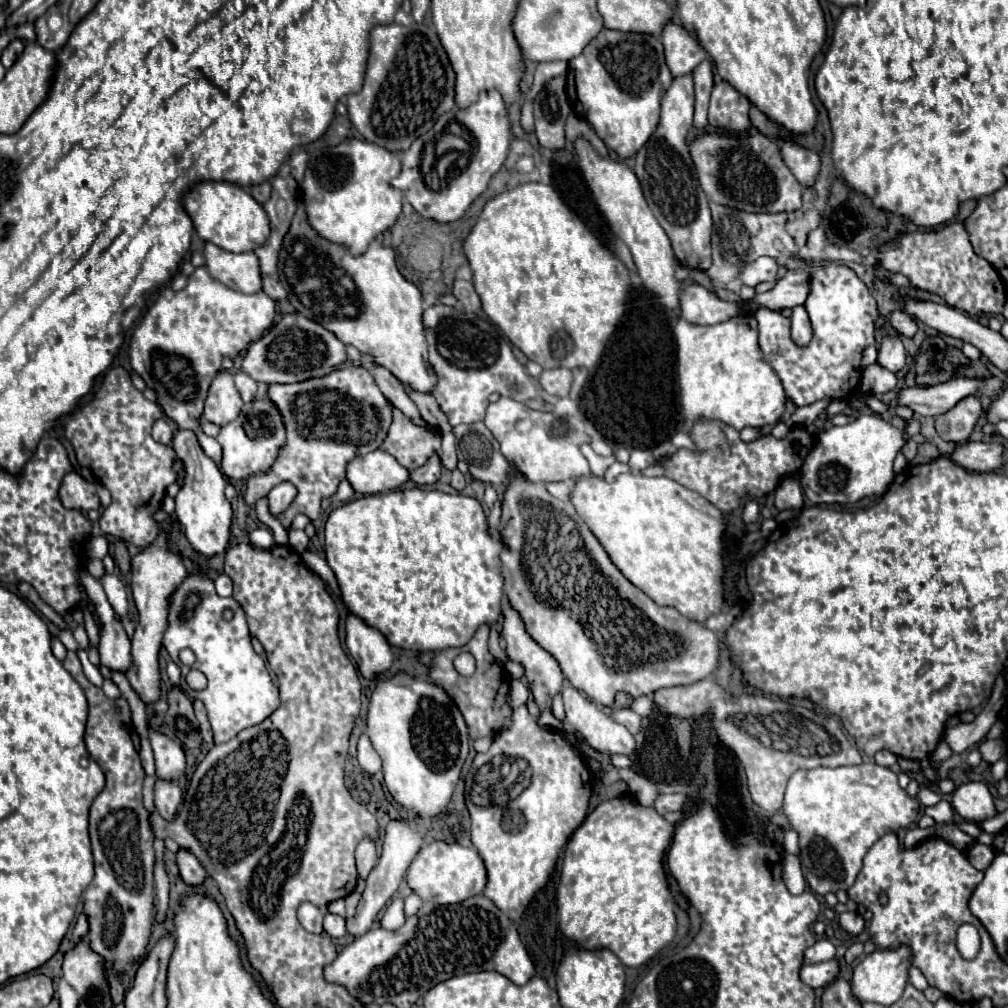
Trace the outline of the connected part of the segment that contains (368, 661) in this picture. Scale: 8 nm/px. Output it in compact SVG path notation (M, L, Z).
M347 614L345 634L349 654L365 678L375 678L379 672L391 668L391 646L379 630L365 624L359 616Z

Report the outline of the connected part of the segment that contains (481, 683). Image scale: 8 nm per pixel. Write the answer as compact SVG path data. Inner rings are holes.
M483 624L465 646L447 648L447 650L437 652L435 662L431 664L431 680L435 680L437 684L443 684L443 688L447 688L447 692L451 692L451 698L455 700L459 710L463 712L463 718L465 718L469 732L471 732L471 738L475 738L475 740L491 734L493 730L497 730L497 732L503 730L511 720L511 710L507 704L509 678L507 678L507 672L503 670L503 666L489 654L487 638L489 638L489 626ZM461 652L471 652L475 656L477 670L473 676L465 678L453 668L453 658Z

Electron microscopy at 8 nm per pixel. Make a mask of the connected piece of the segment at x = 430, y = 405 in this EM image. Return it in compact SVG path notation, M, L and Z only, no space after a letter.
M407 388L407 394L417 404L425 422L431 422L431 426L439 428L439 432L451 430L451 426L447 424L447 418L443 416L443 412L439 412L439 404L435 404L435 398L431 394L417 392L417 390L411 390L411 388Z

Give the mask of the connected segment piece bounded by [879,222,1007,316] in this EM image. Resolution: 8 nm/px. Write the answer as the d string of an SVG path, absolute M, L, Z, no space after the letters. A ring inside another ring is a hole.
M961 222L947 224L941 230L911 232L887 242L879 248L879 262L891 272L905 274L913 286L941 296L949 306L967 314L1001 314L1007 300L1007 288L997 270L975 254L969 232ZM963 268L963 272L961 272ZM971 268L971 274L967 272ZM977 268L977 270L973 270Z

